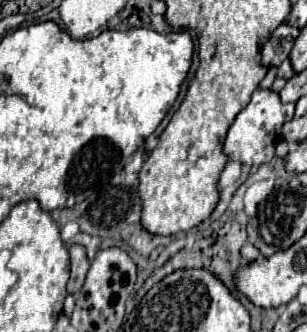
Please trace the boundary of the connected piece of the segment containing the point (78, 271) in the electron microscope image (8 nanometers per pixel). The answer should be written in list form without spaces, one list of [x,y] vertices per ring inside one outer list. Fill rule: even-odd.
[[[70,245],[68,251],[70,251],[70,267],[72,267],[72,275],[68,281],[68,293],[78,293],[90,269],[90,259],[86,257],[86,249],[82,245]]]

